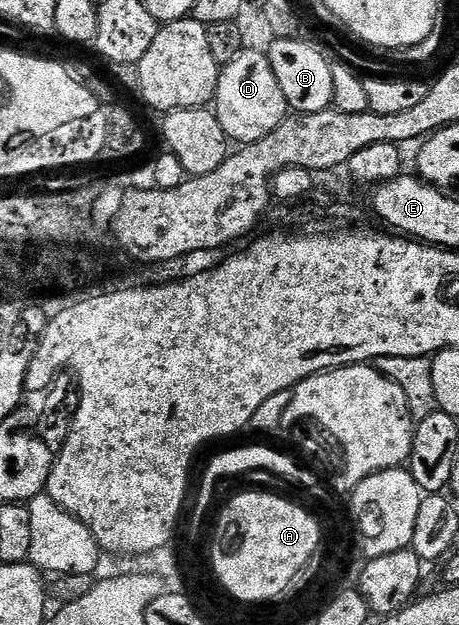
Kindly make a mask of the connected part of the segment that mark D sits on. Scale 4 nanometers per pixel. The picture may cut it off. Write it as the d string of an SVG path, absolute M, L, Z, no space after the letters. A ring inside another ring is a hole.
M247 48L231 64L220 67L217 75L215 113L219 124L223 124L225 137L233 144L246 144L263 140L279 128L279 124L290 113L283 88L271 72L268 53L264 49Z

